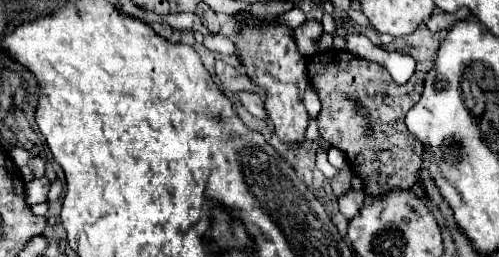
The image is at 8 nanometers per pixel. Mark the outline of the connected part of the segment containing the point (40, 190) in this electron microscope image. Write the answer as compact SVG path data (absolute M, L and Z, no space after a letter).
M42 177L42 179L34 179L32 183L26 185L26 203L34 205L34 203L46 203L48 201L48 191L50 191L50 179Z

